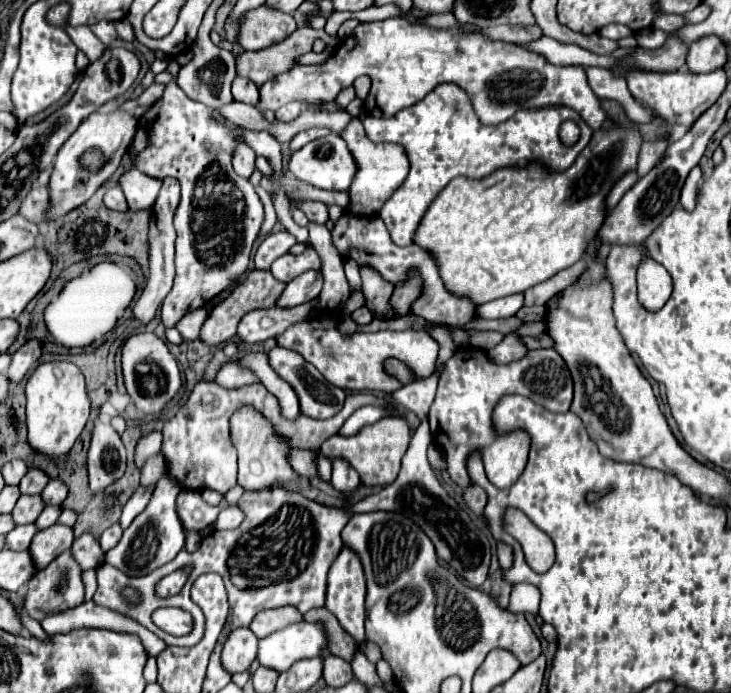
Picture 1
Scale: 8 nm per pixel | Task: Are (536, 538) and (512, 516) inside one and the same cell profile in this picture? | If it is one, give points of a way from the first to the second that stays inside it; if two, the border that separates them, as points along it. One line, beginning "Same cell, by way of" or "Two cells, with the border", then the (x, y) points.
Same cell, by way of (523, 529)

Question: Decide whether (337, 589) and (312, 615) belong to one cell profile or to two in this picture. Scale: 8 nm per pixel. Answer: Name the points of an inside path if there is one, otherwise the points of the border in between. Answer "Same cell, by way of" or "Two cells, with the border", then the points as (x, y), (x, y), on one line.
Two cells, with the border (324, 606), (326, 606), (330, 613), (335, 615), (342, 629), (349, 634), (349, 638), (354, 640), (358, 647)

